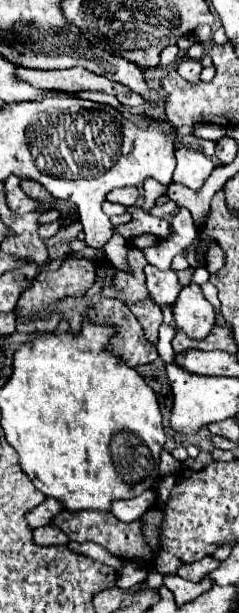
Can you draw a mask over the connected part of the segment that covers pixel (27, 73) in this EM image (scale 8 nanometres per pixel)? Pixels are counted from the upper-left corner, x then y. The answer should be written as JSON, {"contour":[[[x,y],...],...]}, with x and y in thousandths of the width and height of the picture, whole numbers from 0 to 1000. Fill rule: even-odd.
{"contour":[[[75,109],[67,129],[92,129],[151,145],[251,145],[251,148],[285,148],[285,152],[310,152],[335,145],[393,145],[393,148],[435,148],[452,155],[477,155],[527,171],[594,171],[603,168],[603,158],[577,152],[552,152],[544,142],[519,142],[485,132],[393,122],[343,109],[201,113],[201,116]]]}

